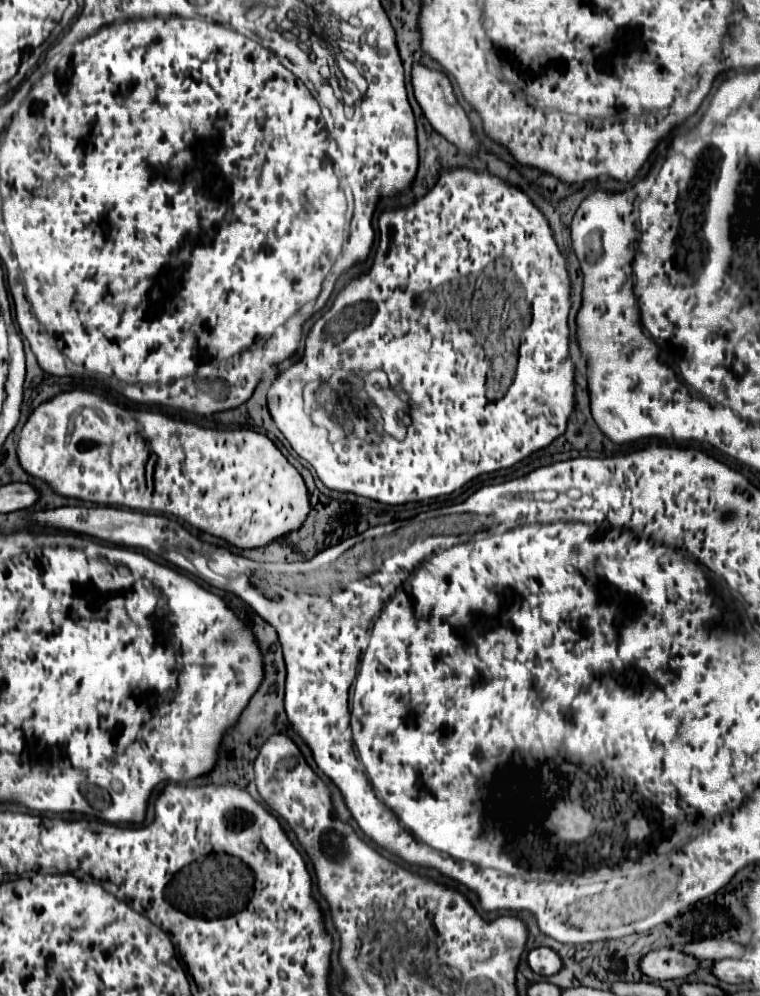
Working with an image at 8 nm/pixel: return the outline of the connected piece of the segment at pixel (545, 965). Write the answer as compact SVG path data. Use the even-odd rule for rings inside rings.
M538 947L528 953L528 965L534 973L554 975L562 967L562 959L550 947Z

